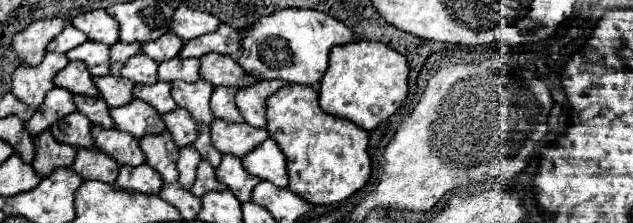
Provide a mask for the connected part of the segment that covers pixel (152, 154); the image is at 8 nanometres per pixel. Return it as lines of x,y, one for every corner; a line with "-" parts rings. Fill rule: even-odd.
161,132
157,136
143,136
139,138
139,146
145,154
145,162
157,170
163,182
177,182
177,156
179,148
175,146
169,132

